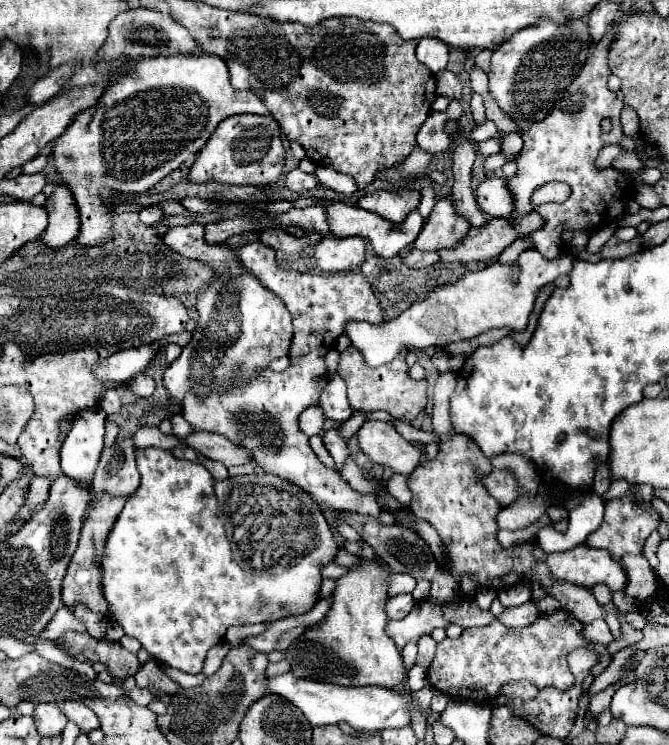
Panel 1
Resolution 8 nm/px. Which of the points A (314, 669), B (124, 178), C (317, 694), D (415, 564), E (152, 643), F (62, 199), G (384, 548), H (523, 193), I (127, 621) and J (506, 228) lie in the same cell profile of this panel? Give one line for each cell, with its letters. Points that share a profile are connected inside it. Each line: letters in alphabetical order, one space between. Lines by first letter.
A
B
C
D G
E I
F
H
J

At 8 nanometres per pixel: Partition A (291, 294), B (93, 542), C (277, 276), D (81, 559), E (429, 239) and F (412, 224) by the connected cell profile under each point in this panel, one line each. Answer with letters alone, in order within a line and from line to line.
A C
B D
E
F

